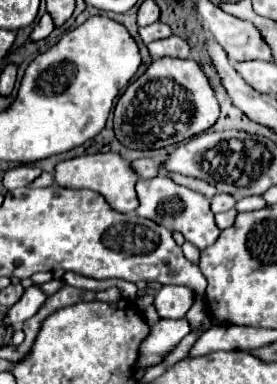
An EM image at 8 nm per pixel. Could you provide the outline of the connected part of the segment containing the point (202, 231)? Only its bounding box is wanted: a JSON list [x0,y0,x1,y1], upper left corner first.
[136,175,220,249]

